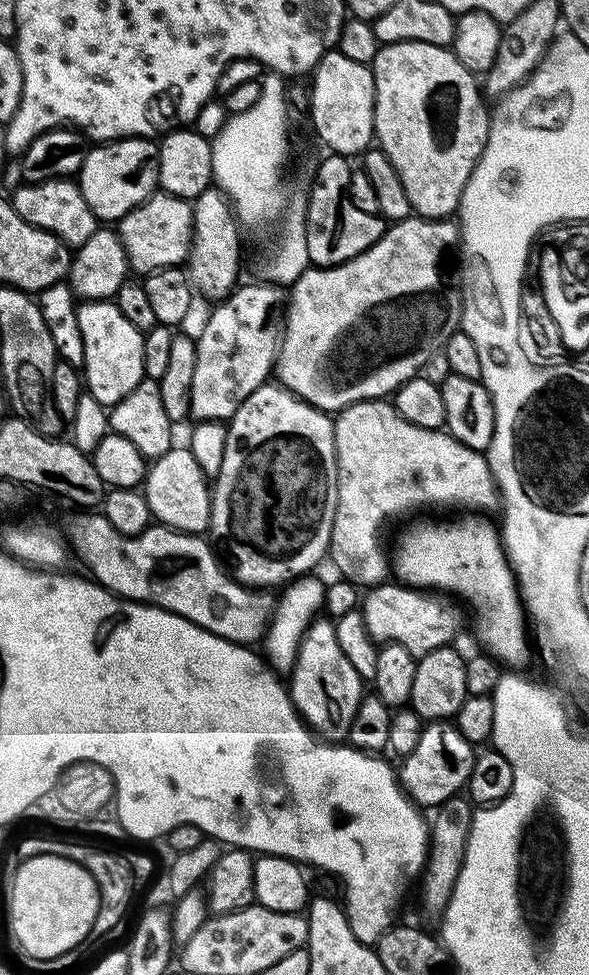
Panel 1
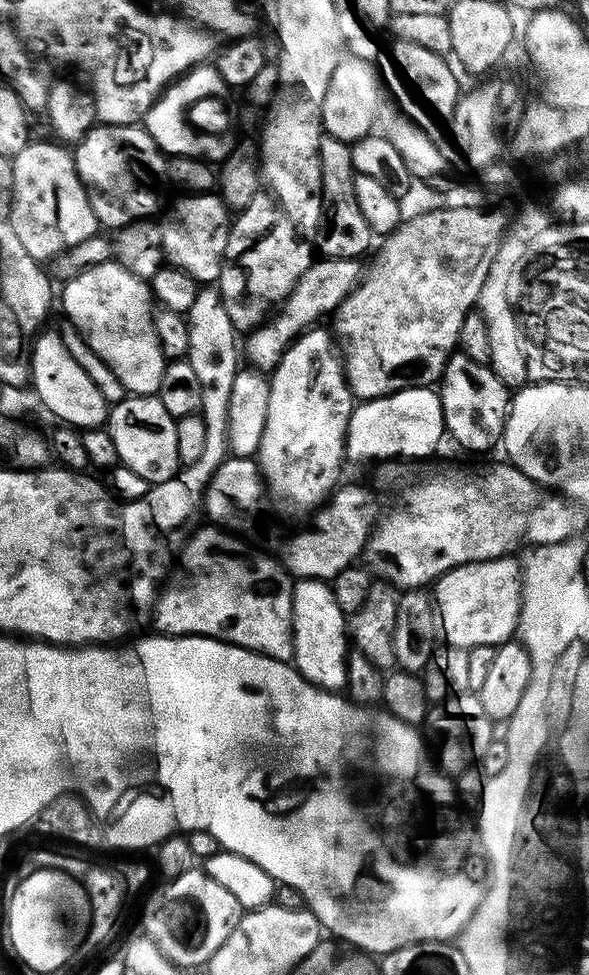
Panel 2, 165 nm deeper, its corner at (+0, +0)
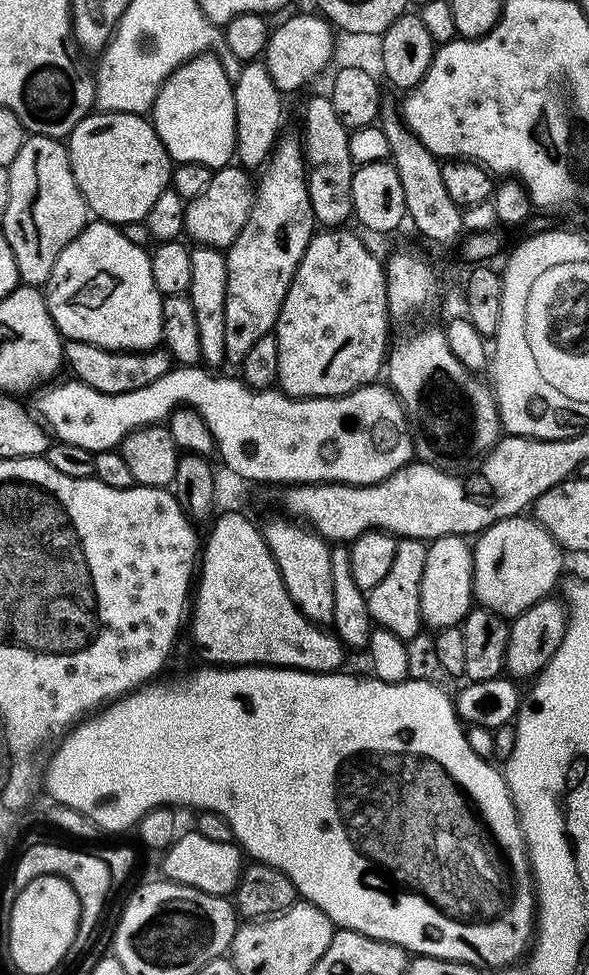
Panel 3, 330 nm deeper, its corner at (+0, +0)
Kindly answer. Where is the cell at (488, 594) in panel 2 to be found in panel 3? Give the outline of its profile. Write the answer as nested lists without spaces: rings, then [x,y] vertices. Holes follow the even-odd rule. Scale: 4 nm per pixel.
[[[520,516],[499,520],[479,533],[472,549],[472,590],[475,601],[490,612],[515,618],[549,595],[548,587],[559,581],[562,549],[539,524],[528,524]]]

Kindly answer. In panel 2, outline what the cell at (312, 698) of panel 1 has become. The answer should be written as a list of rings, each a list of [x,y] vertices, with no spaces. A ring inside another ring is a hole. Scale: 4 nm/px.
[[[305,579],[303,582],[297,583],[296,593],[292,599],[292,613],[290,614],[290,630],[288,631],[288,646],[286,649],[286,667],[289,672],[292,673],[296,682],[303,685],[309,691],[319,692],[322,694],[328,694],[324,692],[336,692],[339,693],[344,686],[344,672],[347,670],[350,663],[350,657],[348,657],[348,646],[350,648],[350,632],[346,627],[346,616],[338,610],[338,602],[334,602],[334,594],[332,593],[331,583],[325,582],[323,579]]]

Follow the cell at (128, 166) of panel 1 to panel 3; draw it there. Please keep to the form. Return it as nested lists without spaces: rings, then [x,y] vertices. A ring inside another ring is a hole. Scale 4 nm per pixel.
[[[93,111],[91,114],[85,116],[82,122],[78,122],[78,126],[74,126],[72,133],[66,137],[66,147],[68,149],[68,161],[72,167],[72,173],[78,182],[78,190],[83,194],[84,201],[88,203],[89,213],[91,213],[93,217],[99,218],[101,221],[117,226],[132,223],[135,220],[143,221],[154,204],[158,202],[159,196],[169,187],[174,161],[172,157],[168,155],[168,151],[162,146],[162,142],[158,138],[156,129],[152,127],[151,123],[149,123],[143,115],[134,112]]]

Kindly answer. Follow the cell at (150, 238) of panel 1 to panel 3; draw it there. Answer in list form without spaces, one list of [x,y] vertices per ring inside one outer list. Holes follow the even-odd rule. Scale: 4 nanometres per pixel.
[[[239,166],[219,169],[213,175],[210,186],[198,194],[198,198],[187,201],[184,210],[184,229],[187,239],[197,245],[226,250],[238,238],[242,226],[246,226],[254,199],[254,180]]]

